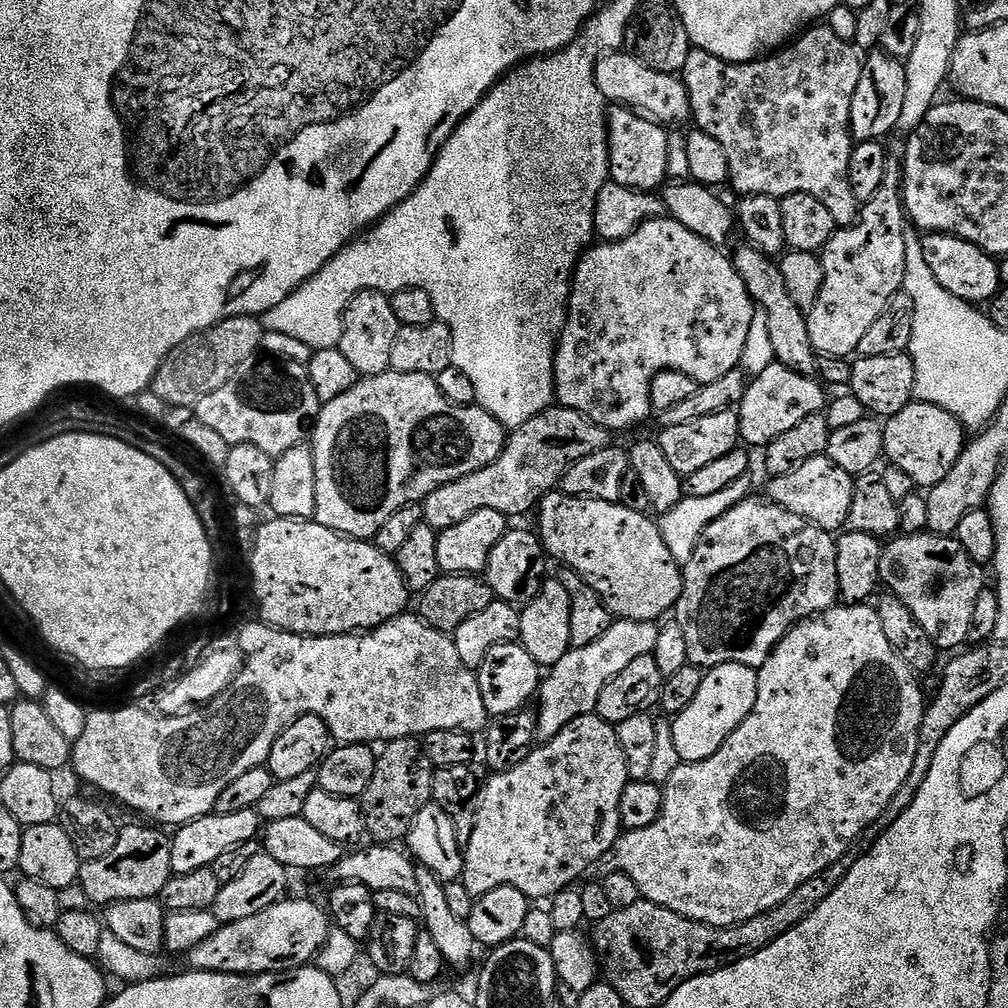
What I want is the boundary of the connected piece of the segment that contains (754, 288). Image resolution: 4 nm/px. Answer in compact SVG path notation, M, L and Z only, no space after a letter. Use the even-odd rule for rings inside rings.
M743 247L734 255L736 273L742 278L753 305L759 306L764 313L766 326L770 330L770 346L774 346L776 355L775 363L784 364L790 370L801 372L803 376L812 376L817 371L818 353L810 342L805 309L797 306L794 298L786 294L779 263L773 257L762 255L754 247Z

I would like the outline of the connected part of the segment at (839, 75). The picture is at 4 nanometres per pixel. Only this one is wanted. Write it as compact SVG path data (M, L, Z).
M812 26L799 38L793 39L783 50L777 51L767 58L750 60L746 64L729 64L727 60L718 58L706 50L693 47L686 58L682 79L688 91L691 119L693 121L696 119L695 127L699 131L710 134L710 138L714 138L722 145L722 150L726 150L728 179L733 191L739 193L741 197L766 194L767 196L783 198L799 192L810 194L814 198L818 198L818 202L822 202L822 206L826 206L826 210L830 210L830 215L834 217L837 226L847 226L856 223L858 219L858 202L854 198L854 192L850 190L850 182L848 181L850 154L854 147L852 127L850 126L850 102L854 102L854 90L858 90L858 78L863 69L861 53L849 41L838 38L829 26Z

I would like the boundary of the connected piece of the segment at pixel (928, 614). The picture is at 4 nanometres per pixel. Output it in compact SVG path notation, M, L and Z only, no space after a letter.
M927 531L919 532L917 536L901 535L896 539L880 554L883 587L888 587L885 589L891 595L910 606L910 614L914 614L918 626L930 634L937 649L956 650L967 645L974 605L978 603L978 594L986 591L985 569L973 562L970 554L966 554L953 537L934 536Z

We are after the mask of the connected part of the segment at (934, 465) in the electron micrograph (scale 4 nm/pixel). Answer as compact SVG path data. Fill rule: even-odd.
M907 404L898 414L887 417L882 427L887 463L902 474L910 474L920 490L932 488L954 470L954 462L958 462L966 443L966 429L958 417L933 404Z

